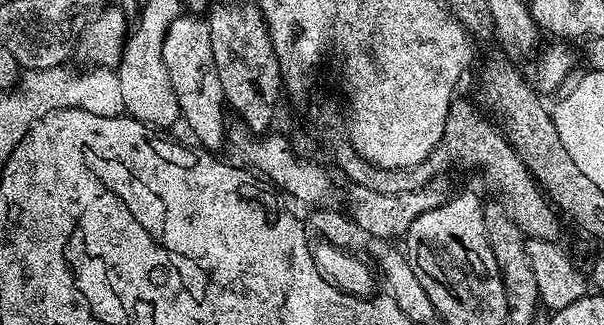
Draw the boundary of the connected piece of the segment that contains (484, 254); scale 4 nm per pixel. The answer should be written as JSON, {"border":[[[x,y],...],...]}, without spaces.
{"border":[[[465,190],[461,195],[450,197],[440,210],[432,210],[431,212],[423,212],[423,216],[419,216],[417,220],[411,223],[411,228],[407,228],[403,239],[403,248],[415,248],[417,254],[417,242],[419,242],[419,250],[423,250],[425,246],[425,236],[427,242],[435,248],[437,242],[443,244],[443,240],[451,246],[447,248],[459,248],[459,252],[463,250],[463,258],[469,258],[475,272],[477,274],[495,274],[495,270],[499,270],[499,264],[495,260],[494,254],[491,252],[491,244],[487,240],[487,232],[485,227],[487,219],[485,219],[485,210],[481,207],[481,198],[473,190]]]}

